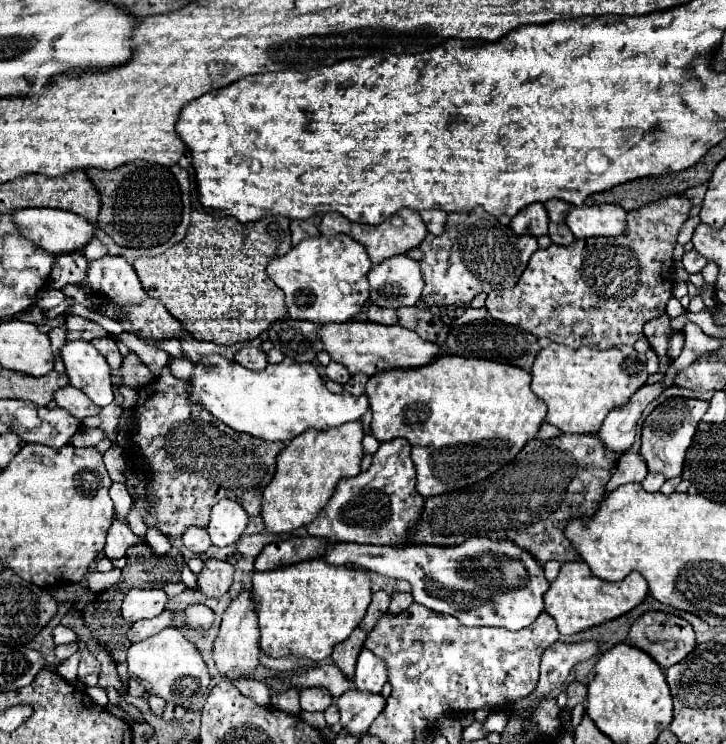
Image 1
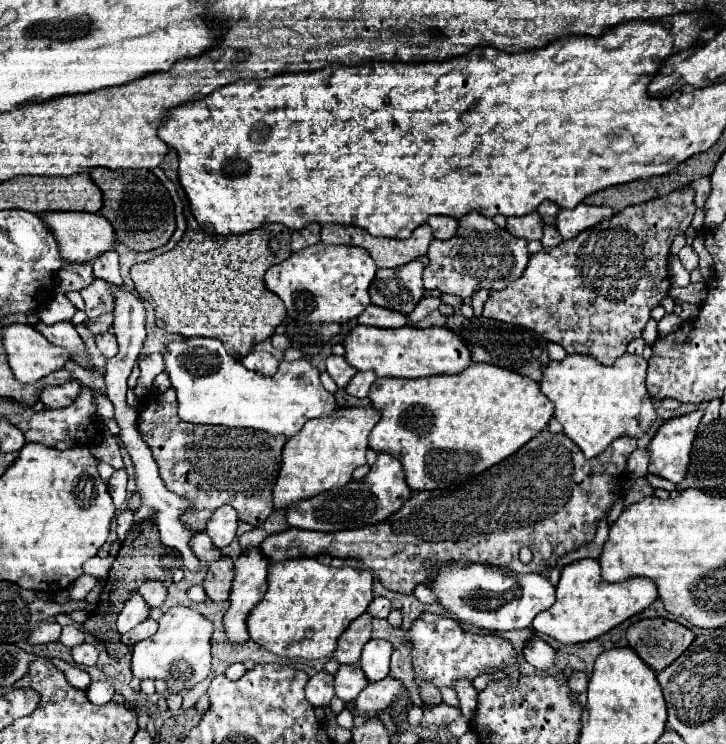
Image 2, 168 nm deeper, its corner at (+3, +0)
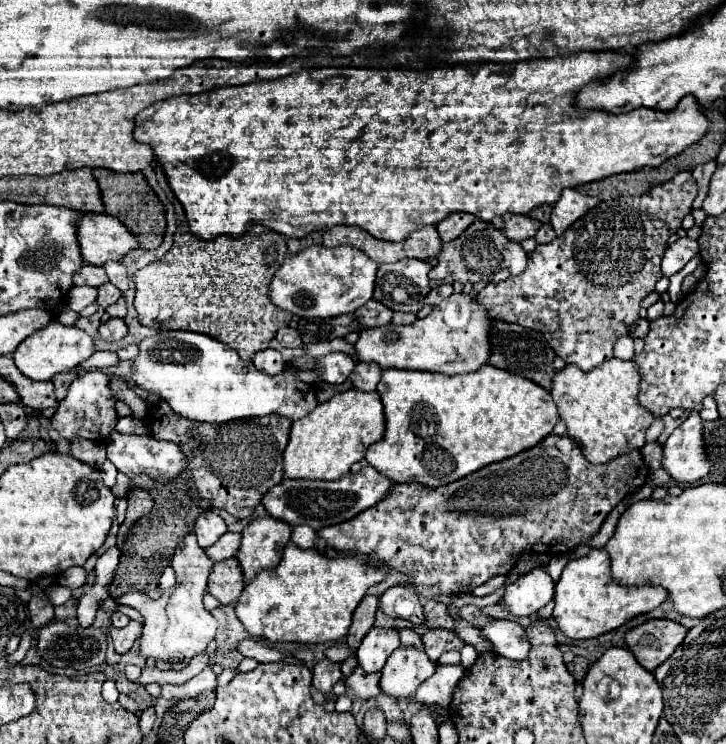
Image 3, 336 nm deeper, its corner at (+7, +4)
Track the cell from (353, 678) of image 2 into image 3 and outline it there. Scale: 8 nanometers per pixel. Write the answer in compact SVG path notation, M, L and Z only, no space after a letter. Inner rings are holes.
M356 667L352 671L352 675L344 677L344 683L346 683L346 689L350 689L356 697L360 697L360 699L372 699L372 697L380 695L378 679L380 679L380 673L366 675L360 667Z

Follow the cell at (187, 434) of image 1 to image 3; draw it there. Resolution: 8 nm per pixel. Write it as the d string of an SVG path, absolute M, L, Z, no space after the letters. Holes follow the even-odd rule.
M160 401L148 417L150 437L158 441L172 441L188 453L188 469L184 475L190 477L200 499L208 501L214 509L226 509L236 519L248 519L256 505L262 503L264 493L282 481L282 453L288 443L292 421L280 415L252 417L244 421L230 421L224 425L196 425L184 417L172 413L166 401ZM196 431L196 435L190 435Z

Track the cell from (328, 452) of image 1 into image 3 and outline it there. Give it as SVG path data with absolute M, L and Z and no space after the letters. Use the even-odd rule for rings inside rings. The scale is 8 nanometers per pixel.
M348 389L320 403L312 413L294 421L284 449L284 479L340 479L350 467L364 459L366 449L384 433L384 411L380 395Z

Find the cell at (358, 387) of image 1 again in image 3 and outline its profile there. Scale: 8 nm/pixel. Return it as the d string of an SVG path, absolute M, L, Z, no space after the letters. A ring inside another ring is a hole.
M358 361L354 371L350 373L350 381L360 391L366 391L366 393L368 391L376 391L376 385L380 381L380 373L382 373L382 369L376 363Z

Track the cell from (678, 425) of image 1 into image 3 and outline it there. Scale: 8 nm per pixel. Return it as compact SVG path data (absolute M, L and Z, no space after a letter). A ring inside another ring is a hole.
M692 411L662 447L662 467L678 483L694 483L708 475L710 461L704 453L702 419Z

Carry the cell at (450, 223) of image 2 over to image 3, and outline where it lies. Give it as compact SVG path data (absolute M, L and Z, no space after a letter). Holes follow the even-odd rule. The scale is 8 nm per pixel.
M452 213L452 215L448 215L444 221L440 221L440 223L436 225L436 229L438 229L438 233L440 233L440 239L442 239L444 243L456 239L474 219L476 219L476 217L472 217L472 215L468 215L468 213Z

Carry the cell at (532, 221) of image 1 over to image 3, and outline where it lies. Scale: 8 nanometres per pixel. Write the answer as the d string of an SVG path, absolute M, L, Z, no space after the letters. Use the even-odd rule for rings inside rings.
M504 215L504 235L512 241L522 241L528 237L534 237L536 231L540 229L540 223L528 215Z

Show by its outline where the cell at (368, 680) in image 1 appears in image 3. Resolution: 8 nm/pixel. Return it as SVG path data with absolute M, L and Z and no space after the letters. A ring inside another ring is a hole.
M372 627L368 635L362 639L360 647L356 649L358 665L366 673L376 673L384 667L390 653L400 647L398 631L396 629L384 629L384 627Z

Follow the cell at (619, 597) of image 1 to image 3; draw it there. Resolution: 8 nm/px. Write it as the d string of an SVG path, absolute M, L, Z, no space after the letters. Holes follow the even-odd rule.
M592 549L586 557L572 559L556 583L554 619L558 629L570 639L592 639L612 629L618 629L628 619L656 609L668 593L662 587L622 587L612 581L610 561L604 549Z

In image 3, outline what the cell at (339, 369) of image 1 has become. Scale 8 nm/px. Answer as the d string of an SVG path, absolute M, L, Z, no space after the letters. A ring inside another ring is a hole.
M328 353L318 359L318 371L326 383L344 383L354 369L354 359L346 353Z

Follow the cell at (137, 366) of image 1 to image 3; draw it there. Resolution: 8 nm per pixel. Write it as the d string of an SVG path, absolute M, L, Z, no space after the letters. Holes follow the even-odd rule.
M97 351L89 359L80 364L77 371L83 367L103 368L116 365L120 362L119 357L115 352L111 351Z

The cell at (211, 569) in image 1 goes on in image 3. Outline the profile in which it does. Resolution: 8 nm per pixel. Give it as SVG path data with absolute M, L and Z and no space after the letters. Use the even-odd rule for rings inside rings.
M232 557L214 563L212 573L208 577L208 593L216 597L222 605L230 605L240 597L242 591L244 591L244 575L238 561Z

